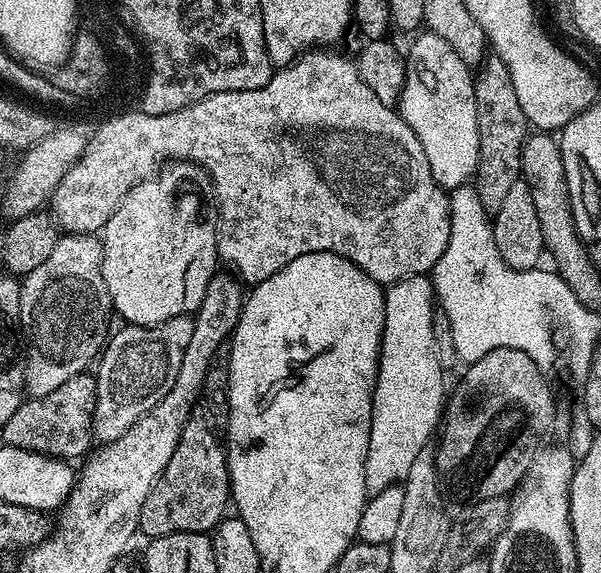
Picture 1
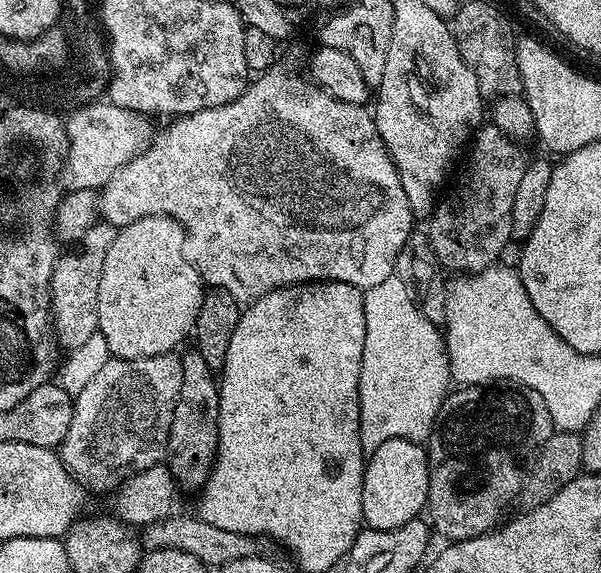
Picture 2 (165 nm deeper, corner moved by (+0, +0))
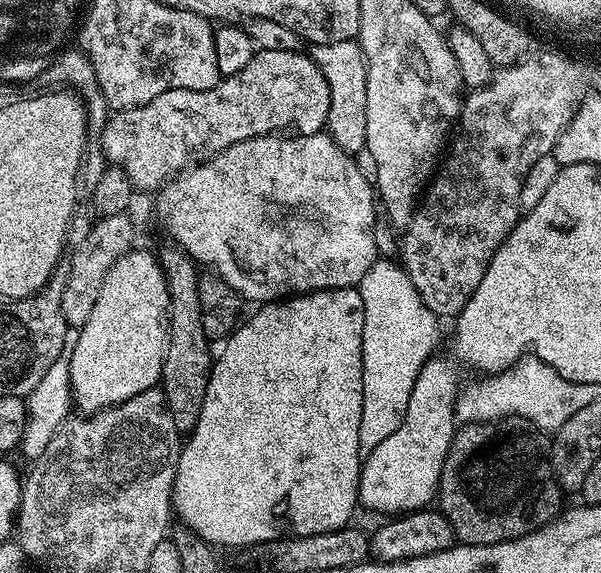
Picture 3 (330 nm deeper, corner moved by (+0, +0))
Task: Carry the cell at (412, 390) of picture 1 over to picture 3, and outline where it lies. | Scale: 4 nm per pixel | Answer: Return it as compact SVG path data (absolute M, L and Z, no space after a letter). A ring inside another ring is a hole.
M377 259L370 270L363 275L357 288L364 306L364 321L362 322L362 426L358 426L358 442L360 443L361 453L367 454L370 450L374 450L374 446L378 446L378 442L390 438L390 434L394 434L394 430L398 430L398 426L402 426L404 406L410 402L410 390L414 390L414 382L418 378L420 368L423 366L424 361L433 355L432 347L440 340L441 321L422 302L420 295L413 289L408 277L404 275L403 267L400 267L391 259Z

